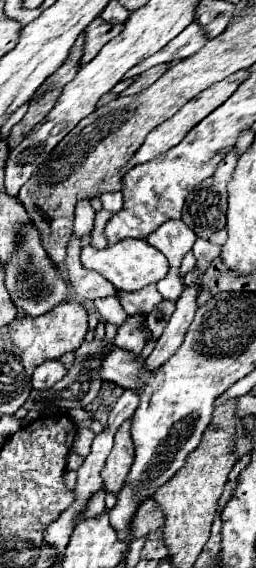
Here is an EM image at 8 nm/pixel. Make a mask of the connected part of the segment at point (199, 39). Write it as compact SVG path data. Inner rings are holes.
M193 22L193 24L189 24L179 36L175 36L167 46L163 46L157 54L145 58L145 60L139 62L135 68L131 68L131 70L123 76L123 80L133 78L133 76L137 76L137 74L143 74L145 70L149 70L149 68L153 68L153 66L157 66L157 64L165 64L165 62L171 62L171 60L179 62L179 60L183 60L183 58L189 58L191 54L195 54L197 50L201 50L205 44L207 44L205 32L201 32L201 26L199 26L197 22Z

